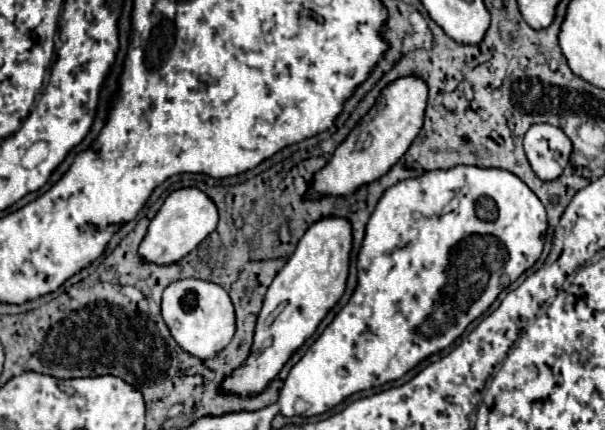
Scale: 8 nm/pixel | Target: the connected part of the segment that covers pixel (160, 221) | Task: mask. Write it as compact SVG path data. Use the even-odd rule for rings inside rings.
M180 188L166 198L158 214L152 218L148 232L140 242L138 256L146 264L160 264L160 266L176 264L184 256L188 256L210 232L214 232L216 224L218 224L216 204L198 188Z

